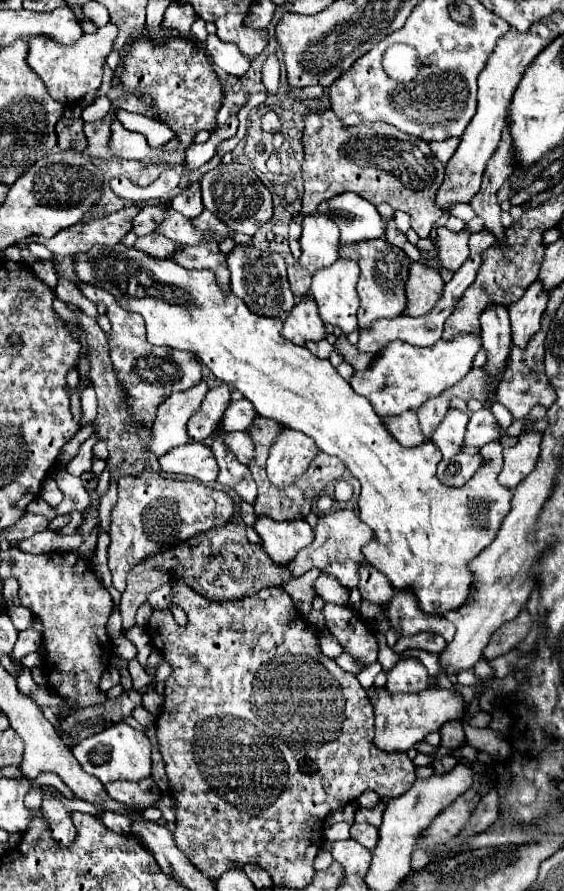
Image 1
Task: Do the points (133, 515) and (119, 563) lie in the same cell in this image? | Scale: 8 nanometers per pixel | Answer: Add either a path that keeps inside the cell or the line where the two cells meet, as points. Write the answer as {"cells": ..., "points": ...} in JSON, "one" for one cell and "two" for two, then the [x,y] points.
{"cells":"one","points":[[126,525],[126,540]]}

